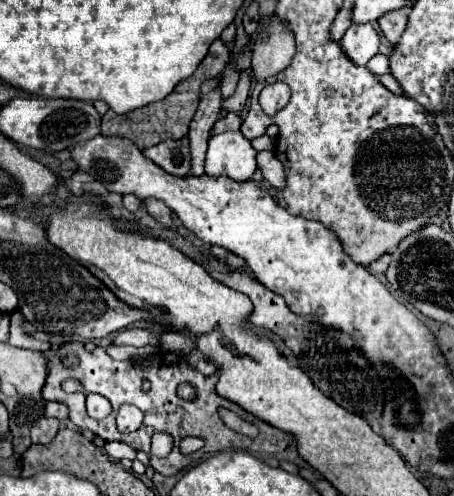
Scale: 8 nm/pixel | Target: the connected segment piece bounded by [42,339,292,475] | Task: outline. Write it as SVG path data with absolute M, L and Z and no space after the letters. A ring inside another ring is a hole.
M74 339L74 341L66 341L58 351L46 353L46 357L48 357L48 365L50 365L50 367L48 367L48 377L46 377L46 383L44 383L42 397L44 397L44 401L58 401L58 403L64 403L64 405L68 407L68 411L70 411L70 413L68 413L68 419L70 419L78 429L90 429L94 435L102 437L104 441L116 441L116 439L118 439L118 441L124 441L124 443L128 443L130 447L134 447L136 451L146 451L146 453L150 453L150 439L152 439L154 433L168 433L168 435L172 435L174 444L172 451L170 451L166 457L152 457L152 467L154 467L158 473L162 473L162 475L176 475L176 473L180 473L182 469L196 465L196 463L202 459L202 457L200 457L200 451L204 451L204 453L218 453L218 451L222 451L222 449L236 449L236 451L250 451L250 453L278 453L278 451L284 451L284 449L290 445L290 441L292 441L292 435L290 435L290 433L284 433L284 431L280 431L280 429L268 425L266 421L262 421L262 419L254 417L252 413L244 411L240 405L236 405L236 403L224 399L224 397L220 397L220 395L216 393L218 375L214 373L212 377L206 379L202 373L198 373L198 371L188 363L186 355L182 355L182 353L172 353L172 351L158 349L156 353L148 355L146 359L114 361L112 357L108 357L108 353L106 353L102 347L96 347L94 351L86 351L86 349L84 349L84 343L82 343L80 339ZM70 351L74 351L74 353L78 355L78 359L80 359L80 365L78 365L76 369L66 369L66 367L62 365L62 357L64 357L66 353L70 353ZM66 379L76 379L76 381L80 381L80 383L82 383L82 391L80 391L80 393L66 393L66 391L62 389L62 383L64 383ZM142 381L150 381L150 383L152 383L152 387L150 387L148 393L144 393L144 391L140 389L140 387L142 387ZM184 381L194 387L194 391L196 391L196 399L194 399L194 401L184 401L184 399L180 399L180 397L176 395L176 387L178 387L180 383L184 383ZM90 393L98 393L98 395L106 397L106 399L112 403L112 413L110 413L106 419L96 421L96 419L88 417L88 413L86 413L86 397L88 397ZM124 403L132 403L132 405L136 405L136 407L140 407L140 409L144 411L144 423L142 423L142 427L140 427L138 431L126 433L126 435L122 435L122 433L116 429L116 423L114 423L114 419L116 419L116 415L118 415L118 407L124 405ZM218 407L226 407L226 409L238 413L240 417L244 417L246 421L254 423L254 425L260 429L258 437L250 439L250 437L244 437L244 435L240 435L240 433L228 429L228 427L224 425L224 421L220 419L220 415L218 415ZM188 435L192 435L192 437L202 437L202 439L204 439L204 447L202 447L200 451L192 453L192 455L182 455L180 449L178 449L178 445L180 445L180 441L182 441L184 437L188 437Z

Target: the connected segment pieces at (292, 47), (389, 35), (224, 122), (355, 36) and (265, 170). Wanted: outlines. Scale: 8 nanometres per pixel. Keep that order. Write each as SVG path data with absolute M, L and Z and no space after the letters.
M272 15L270 23L264 25L252 41L252 53L252 77L268 79L290 65L296 53L296 41L292 33L284 29L284 21Z
M398 9L398 11L392 11L392 13L384 13L384 17L378 19L378 25L380 25L382 33L386 35L386 39L392 45L396 45L400 41L402 29L406 27L406 21L408 21L408 11Z
M228 113L224 119L218 119L218 121L216 121L212 133L220 133L220 131L238 131L240 125L242 125L242 117L238 117L238 115L234 115L234 113Z
M372 23L350 25L340 45L344 47L344 55L354 63L364 67L378 53L378 33Z
M262 151L258 153L258 169L262 171L264 179L276 187L276 189L284 189L286 187L286 175L284 175L284 167L278 161L278 157L272 151Z

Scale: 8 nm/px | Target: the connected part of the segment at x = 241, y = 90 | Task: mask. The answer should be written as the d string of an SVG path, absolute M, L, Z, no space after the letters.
M244 71L240 73L240 81L238 81L238 87L236 87L236 93L224 101L224 109L228 111L242 111L244 105L246 105L246 99L248 99L248 93L250 93L250 87L252 87L252 77L250 77L250 71Z

